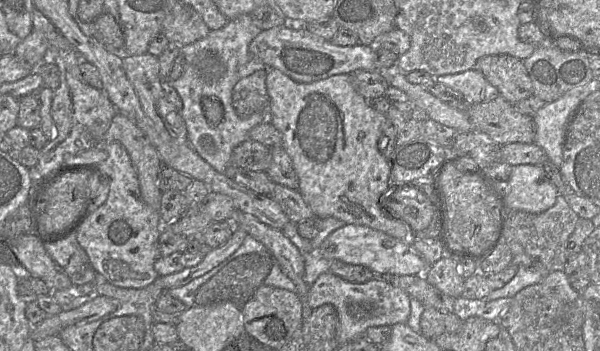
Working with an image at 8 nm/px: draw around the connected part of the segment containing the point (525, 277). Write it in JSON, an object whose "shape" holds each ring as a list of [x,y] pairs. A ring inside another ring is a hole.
{"shape":[[[532,259],[530,267],[520,265],[515,276],[505,286],[492,290],[481,301],[488,302],[499,298],[513,298],[523,288],[540,283],[548,273],[538,260]]]}

